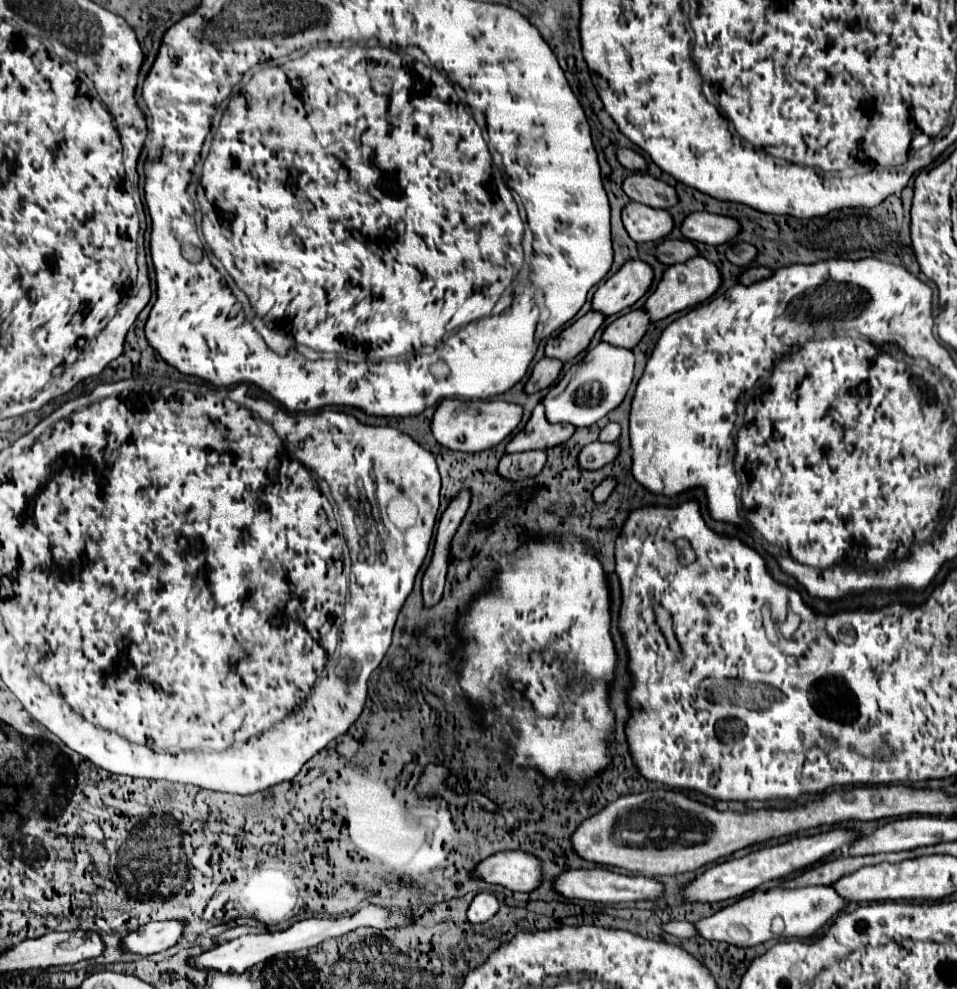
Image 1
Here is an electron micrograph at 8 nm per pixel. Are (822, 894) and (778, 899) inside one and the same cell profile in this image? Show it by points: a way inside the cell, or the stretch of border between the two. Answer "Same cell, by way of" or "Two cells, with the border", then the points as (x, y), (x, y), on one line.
Same cell, by way of (805, 899)

